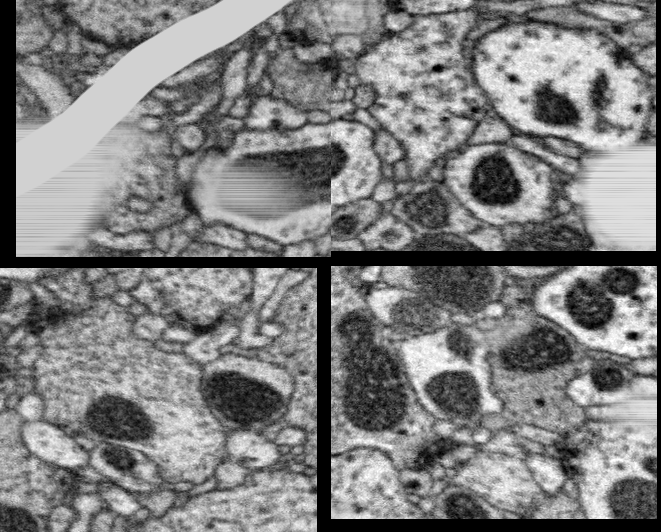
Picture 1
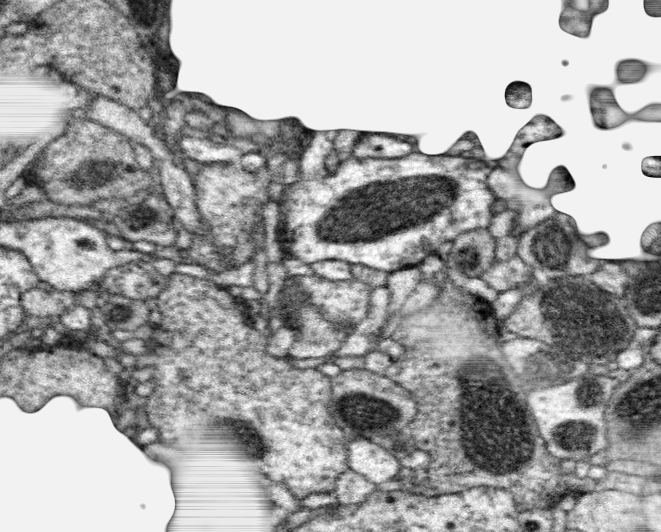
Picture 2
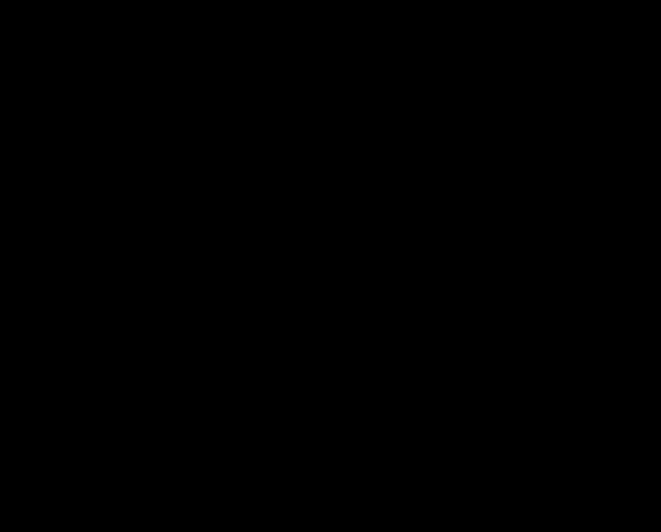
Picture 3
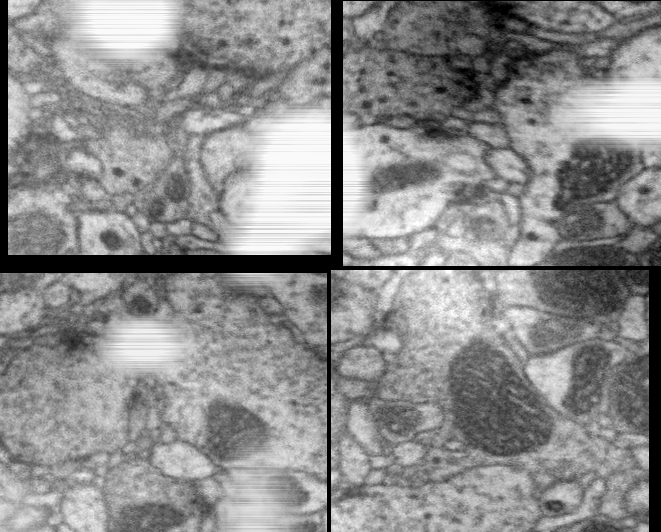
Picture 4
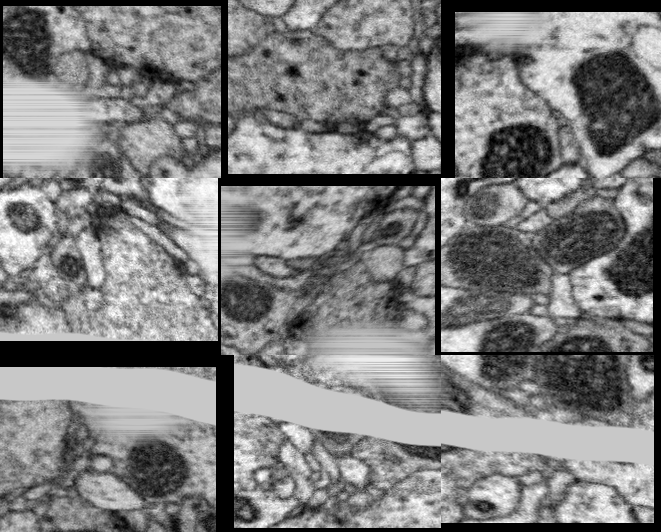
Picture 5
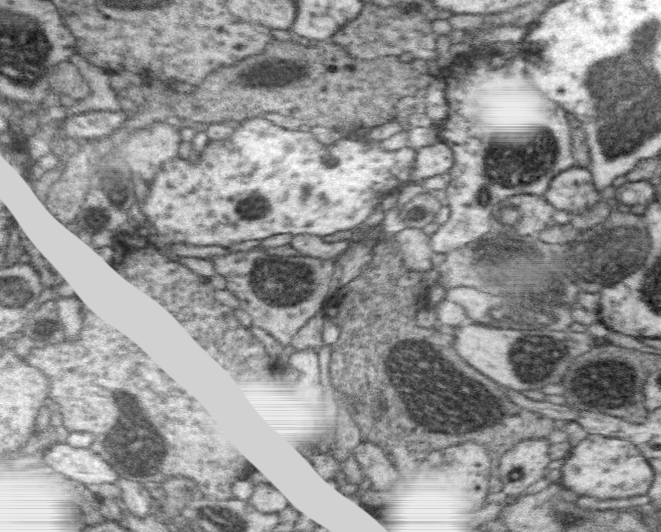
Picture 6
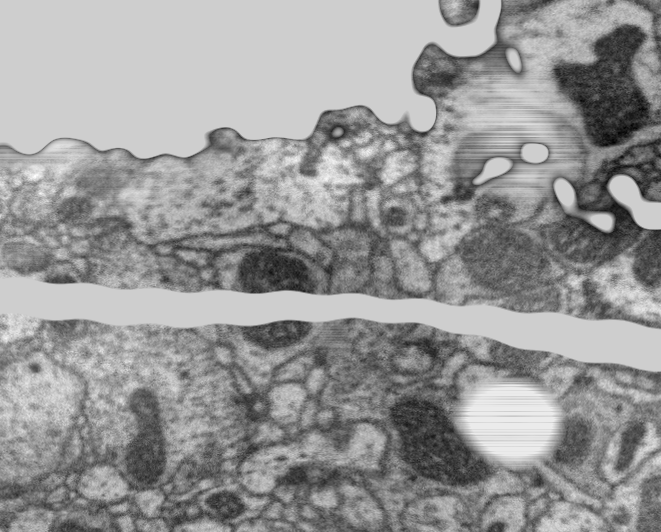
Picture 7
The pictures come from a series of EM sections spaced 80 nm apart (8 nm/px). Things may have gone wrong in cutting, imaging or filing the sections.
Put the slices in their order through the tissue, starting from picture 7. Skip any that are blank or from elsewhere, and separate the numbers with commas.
7, 6, 5, 4, 2, 1

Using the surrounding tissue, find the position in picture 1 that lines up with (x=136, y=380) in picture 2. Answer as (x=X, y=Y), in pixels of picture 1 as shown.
(x=16, y=356)

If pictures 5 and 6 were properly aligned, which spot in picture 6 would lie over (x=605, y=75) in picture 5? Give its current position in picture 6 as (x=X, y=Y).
(x=620, y=79)

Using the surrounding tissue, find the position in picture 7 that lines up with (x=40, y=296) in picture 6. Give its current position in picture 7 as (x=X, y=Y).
(x=49, y=259)

